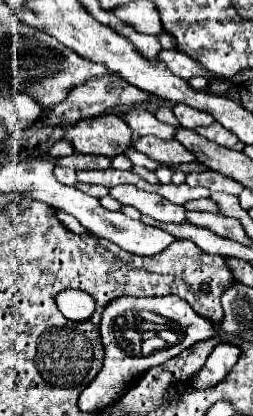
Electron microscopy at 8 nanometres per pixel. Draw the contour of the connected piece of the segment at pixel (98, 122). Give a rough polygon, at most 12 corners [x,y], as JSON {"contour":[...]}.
{"contour":[[119,115],[79,119],[63,139],[79,153],[113,157],[131,145]]}

